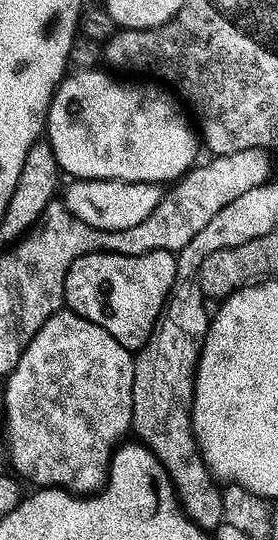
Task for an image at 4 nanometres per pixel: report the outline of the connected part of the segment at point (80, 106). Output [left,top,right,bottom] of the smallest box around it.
[45,71,197,185]

